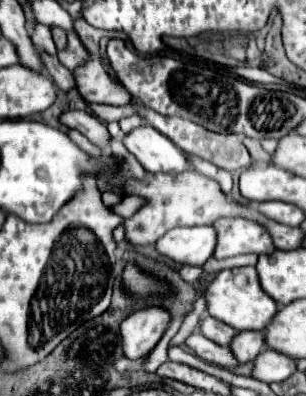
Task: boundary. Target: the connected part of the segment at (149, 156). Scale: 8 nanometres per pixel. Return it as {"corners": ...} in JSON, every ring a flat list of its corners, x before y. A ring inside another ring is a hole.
{"corners":[[147,125,127,135,125,147,139,159,139,163,149,173,165,173,171,177,179,177,193,169,189,157,177,145,173,145,169,137,157,133,155,129,149,129]]}

